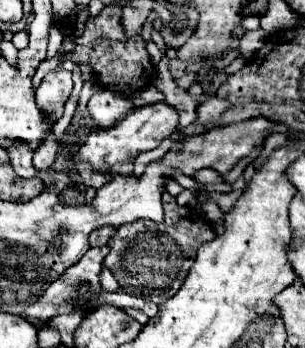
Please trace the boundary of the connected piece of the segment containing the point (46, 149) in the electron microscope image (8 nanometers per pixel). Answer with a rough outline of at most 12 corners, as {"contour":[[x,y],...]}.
{"contour":[[53,133],[39,145],[33,163],[47,171],[58,154]]}

